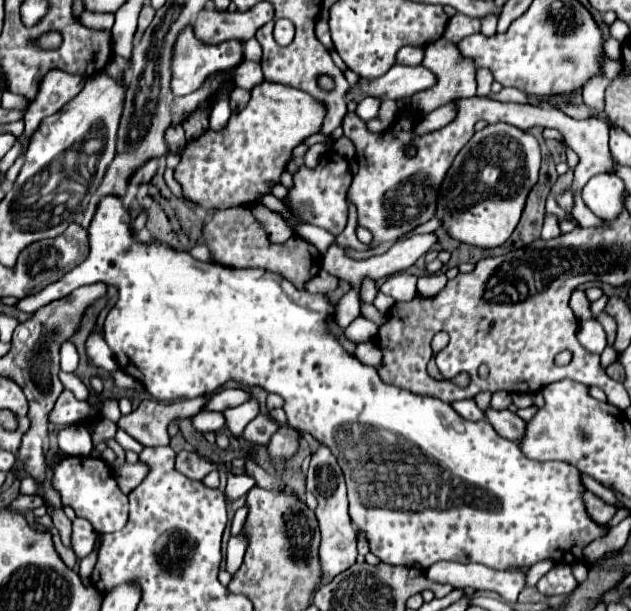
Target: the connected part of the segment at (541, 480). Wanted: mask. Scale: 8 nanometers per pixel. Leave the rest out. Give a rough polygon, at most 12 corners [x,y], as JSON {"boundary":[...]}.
{"boundary":[[136,242],[104,338],[160,402],[284,400],[392,566],[584,562],[580,472],[388,386],[326,294]]}

